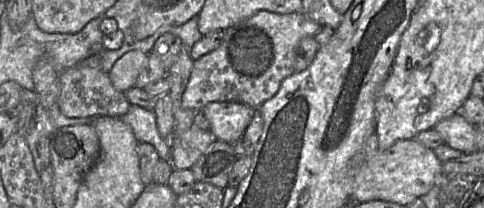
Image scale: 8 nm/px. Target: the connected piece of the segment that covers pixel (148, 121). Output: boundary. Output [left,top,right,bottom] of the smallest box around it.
[119,104,171,162]

